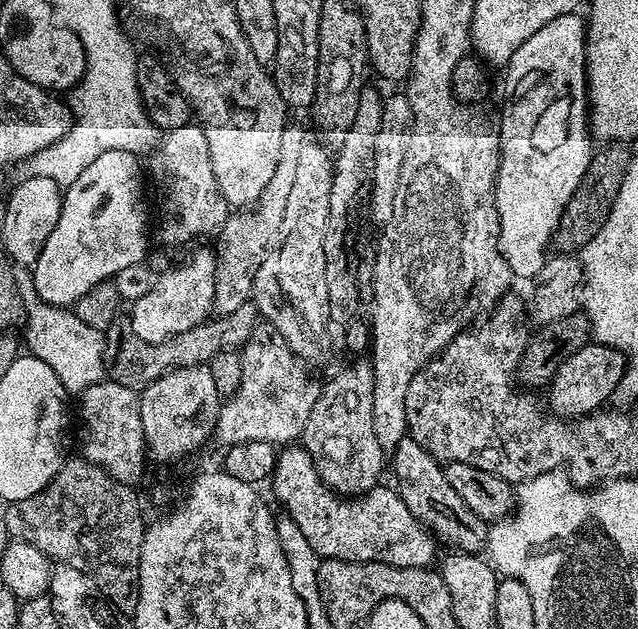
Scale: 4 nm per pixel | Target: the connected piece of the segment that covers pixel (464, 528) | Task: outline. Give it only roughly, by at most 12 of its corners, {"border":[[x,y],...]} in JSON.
{"border":[[415,439],[392,452],[398,496],[439,544],[486,547],[488,524]]}

